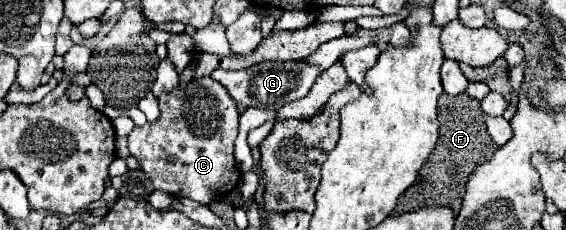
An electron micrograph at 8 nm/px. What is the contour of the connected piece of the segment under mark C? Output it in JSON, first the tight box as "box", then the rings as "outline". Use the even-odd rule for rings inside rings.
{"box":[128,77,240,205],"outline":[[[196,77],[184,87],[162,93],[158,101],[160,119],[136,126],[128,135],[130,155],[138,159],[154,189],[162,189],[174,197],[186,197],[202,205],[208,205],[214,197],[234,191],[240,177],[234,161],[234,141],[238,137],[240,111],[228,91],[212,77]]]}

